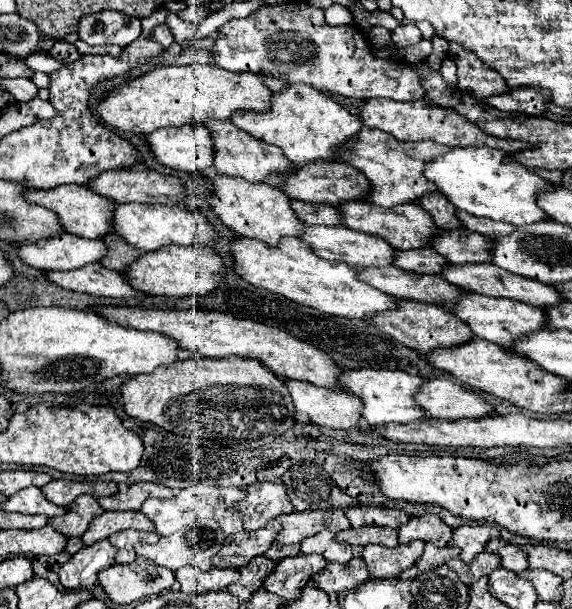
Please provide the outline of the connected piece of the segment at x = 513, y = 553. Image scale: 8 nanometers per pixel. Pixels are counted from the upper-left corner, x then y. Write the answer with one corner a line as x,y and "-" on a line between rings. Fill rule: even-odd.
490,539
488,543
486,543
486,551
490,551
490,553
498,553
500,557
502,557
502,567
504,569
510,569
510,571
514,571
514,573
522,573
522,571
526,571
528,569
528,561
526,561
526,553
520,549
520,547
516,547
516,545
510,545
510,543
504,543
502,539
498,541
498,545
496,545
496,549
494,549
494,539

